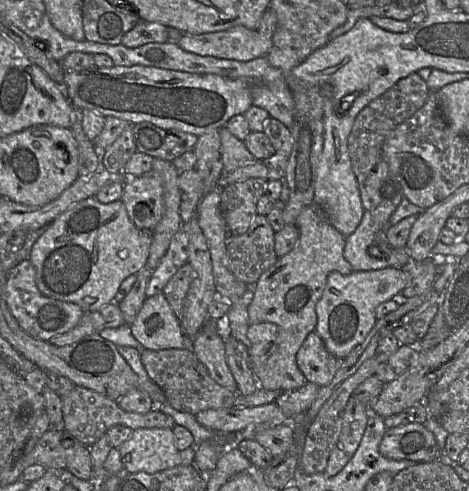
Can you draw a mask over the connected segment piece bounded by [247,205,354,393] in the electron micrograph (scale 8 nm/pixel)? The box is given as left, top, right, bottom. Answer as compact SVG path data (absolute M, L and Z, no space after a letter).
M312 207L302 209L296 219L296 226L300 235L295 247L266 270L255 284L247 284L247 288L254 286L254 297L248 306L249 325L261 322L271 322L278 327L278 336L274 352L270 355L263 368L257 369L256 380L259 387L266 390L283 392L302 387L307 381L296 362L296 354L309 333L315 331L317 325L316 304L321 298L330 272L340 272L344 275L354 271L344 256L346 237L337 230L326 218Z

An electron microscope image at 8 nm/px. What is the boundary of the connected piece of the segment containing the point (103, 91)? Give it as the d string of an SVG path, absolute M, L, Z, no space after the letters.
M143 65L66 70L64 83L68 100L80 110L93 110L104 117L117 117L131 124L150 122L160 128L196 136L225 127L230 118L244 115L253 106L248 79L199 75Z

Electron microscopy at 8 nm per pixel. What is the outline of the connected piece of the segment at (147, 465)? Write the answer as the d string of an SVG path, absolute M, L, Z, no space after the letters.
M140 428L118 448L125 472L153 474L181 464L172 428Z

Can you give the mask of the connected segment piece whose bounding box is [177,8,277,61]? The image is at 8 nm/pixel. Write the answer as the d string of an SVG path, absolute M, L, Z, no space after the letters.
M268 8L263 14L257 29L236 26L228 30L204 34L182 34L177 44L185 51L201 56L211 56L221 59L250 61L268 55L272 49L272 39L277 27L276 13Z

